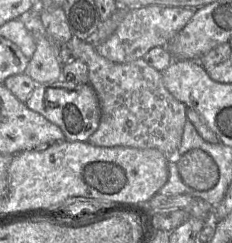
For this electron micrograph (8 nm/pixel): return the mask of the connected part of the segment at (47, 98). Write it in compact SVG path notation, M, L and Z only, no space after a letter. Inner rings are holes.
M59 79L53 83L37 84L25 105L48 121L56 124L68 141L88 142L100 123L100 105L94 88Z

